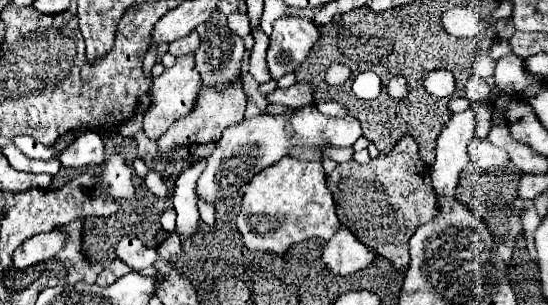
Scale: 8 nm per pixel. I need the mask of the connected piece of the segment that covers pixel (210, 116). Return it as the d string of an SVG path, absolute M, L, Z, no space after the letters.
M241 80L231 82L229 88L225 88L225 90L217 90L217 88L211 88L211 86L201 84L199 96L197 96L197 106L193 106L193 110L191 110L185 118L179 118L179 120L167 130L167 134L157 140L159 152L167 152L167 150L173 150L173 148L179 148L179 146L189 146L189 144L209 144L209 142L217 142L227 126L243 120L245 102L247 102L247 98L245 98L243 82L241 82Z

